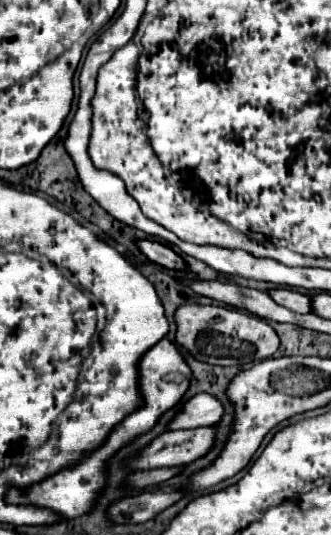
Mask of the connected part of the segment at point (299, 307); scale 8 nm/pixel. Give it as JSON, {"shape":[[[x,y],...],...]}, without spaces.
{"shape":[[[270,290],[270,296],[282,304],[284,308],[296,312],[296,314],[310,314],[312,312],[312,300],[310,296],[304,296],[300,292],[294,292],[294,290]]]}

